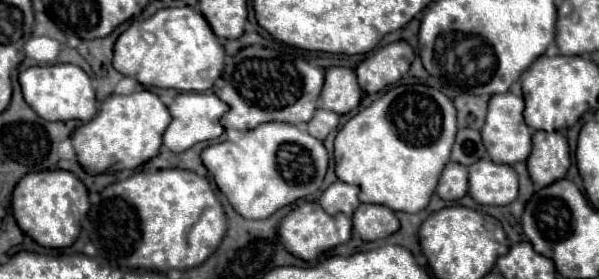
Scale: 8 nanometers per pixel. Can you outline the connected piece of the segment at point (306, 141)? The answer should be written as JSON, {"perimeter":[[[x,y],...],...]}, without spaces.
{"perimeter":[[[270,121],[246,131],[238,143],[222,141],[206,147],[202,163],[236,213],[244,219],[268,219],[278,209],[320,189],[328,169],[328,151],[302,127]]]}

